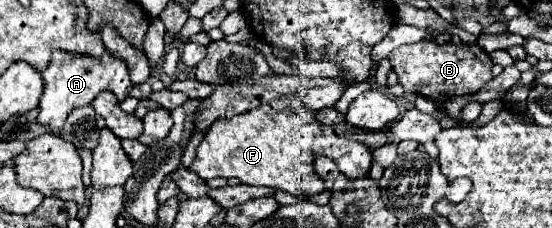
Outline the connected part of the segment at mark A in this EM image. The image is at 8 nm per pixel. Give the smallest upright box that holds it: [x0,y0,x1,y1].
[39,50,133,134]

